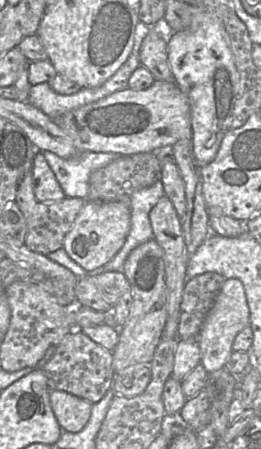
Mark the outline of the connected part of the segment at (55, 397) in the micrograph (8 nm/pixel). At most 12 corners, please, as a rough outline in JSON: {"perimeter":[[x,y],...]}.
{"perimeter":[[51,390],[52,411],[62,431],[86,426],[93,403]]}

